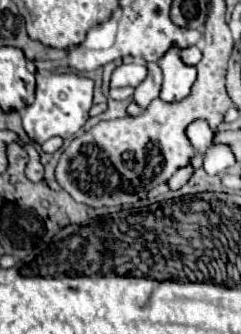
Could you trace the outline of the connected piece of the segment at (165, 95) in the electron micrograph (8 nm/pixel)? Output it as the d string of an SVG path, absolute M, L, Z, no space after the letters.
M171 48L161 60L159 66L163 70L163 88L161 88L161 100L183 100L187 94L191 94L191 86L195 84L197 70L193 66L185 66L179 58L179 52Z

